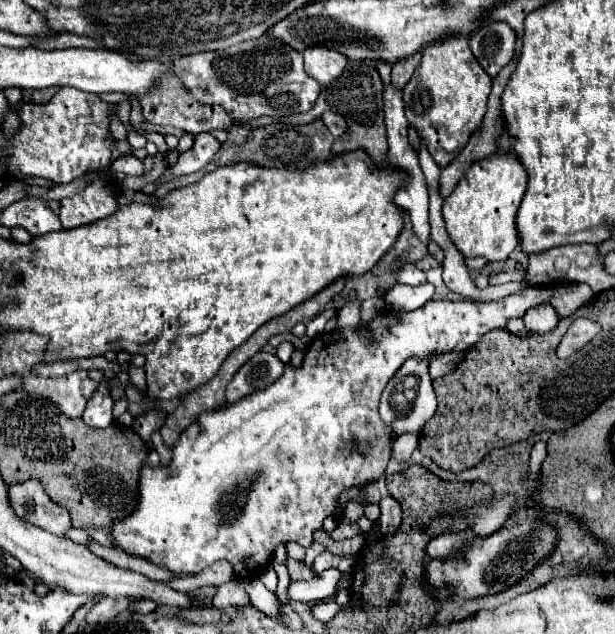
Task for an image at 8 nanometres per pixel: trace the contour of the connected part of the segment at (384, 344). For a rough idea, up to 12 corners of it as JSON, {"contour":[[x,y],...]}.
{"contour":[[585,283],[427,301],[315,337],[139,473],[113,547],[261,575],[377,481],[377,405],[413,355],[465,353]]}

